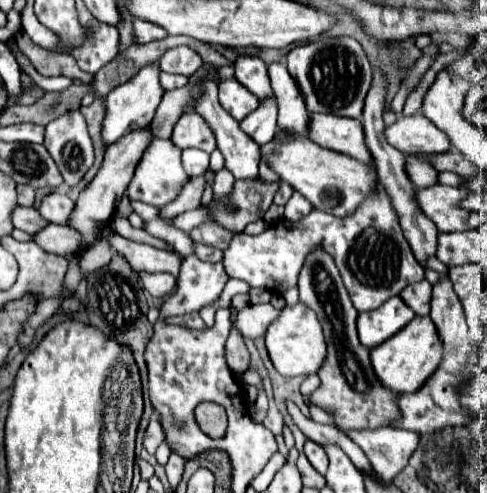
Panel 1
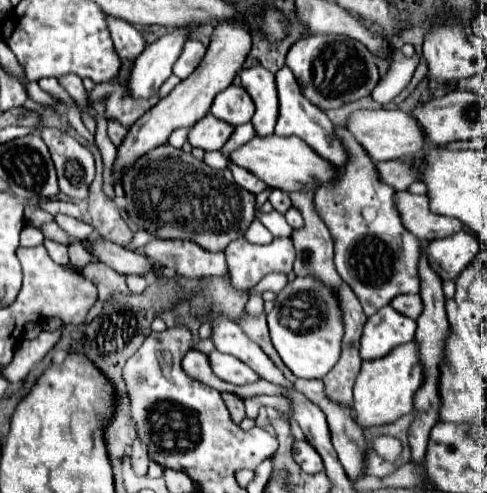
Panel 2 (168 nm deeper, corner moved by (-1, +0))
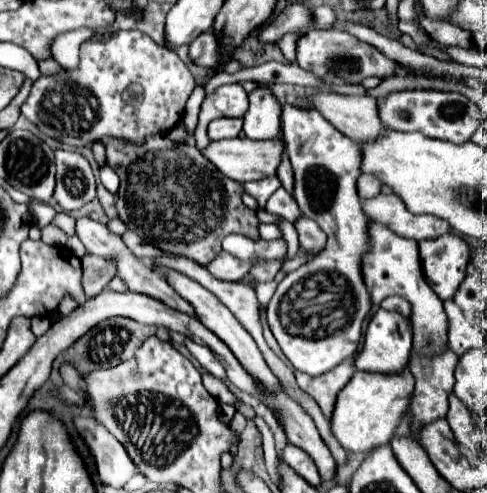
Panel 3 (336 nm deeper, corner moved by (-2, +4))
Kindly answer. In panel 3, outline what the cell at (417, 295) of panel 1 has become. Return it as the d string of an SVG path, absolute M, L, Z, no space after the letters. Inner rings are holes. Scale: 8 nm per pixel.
M390 296L390 298L382 300L380 306L382 306L384 310L396 310L396 312L400 312L402 316L410 316L410 304L408 304L404 298L400 298L400 296Z

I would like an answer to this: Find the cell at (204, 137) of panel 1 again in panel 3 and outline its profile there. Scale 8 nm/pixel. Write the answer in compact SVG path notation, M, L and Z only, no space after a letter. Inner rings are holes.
M218 118L208 126L210 140L236 138L242 130L242 118Z

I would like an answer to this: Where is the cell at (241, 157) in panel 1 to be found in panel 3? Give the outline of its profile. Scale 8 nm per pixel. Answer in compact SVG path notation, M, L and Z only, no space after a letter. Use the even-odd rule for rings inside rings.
M268 176L262 180L254 180L254 182L246 182L244 190L248 194L252 194L258 200L258 206L266 206L268 198L282 186L282 182L276 176Z

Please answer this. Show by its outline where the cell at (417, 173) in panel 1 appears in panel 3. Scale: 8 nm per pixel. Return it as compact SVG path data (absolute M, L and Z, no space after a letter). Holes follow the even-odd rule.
M362 174L362 176L358 178L358 194L360 194L360 198L376 196L376 194L380 192L380 188L382 188L382 184L380 184L374 176Z

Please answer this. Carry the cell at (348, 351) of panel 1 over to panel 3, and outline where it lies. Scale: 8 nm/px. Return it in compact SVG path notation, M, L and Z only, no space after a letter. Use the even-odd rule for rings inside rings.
M286 152L282 154L282 160L280 160L280 164L278 164L276 174L278 174L278 178L282 180L282 186L284 186L286 190L290 190L290 194L292 194L292 166L290 166L290 160L288 160Z

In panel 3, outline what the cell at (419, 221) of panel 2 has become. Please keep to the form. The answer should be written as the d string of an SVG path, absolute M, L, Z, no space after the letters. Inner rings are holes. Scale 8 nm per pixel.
M378 194L374 198L362 200L362 210L368 216L368 220L386 224L394 234L402 238L412 238L416 242L426 238L438 238L450 232L448 226L440 222L440 218L432 218L428 214L412 214L404 206L404 202L400 202L400 198L396 198L394 194Z

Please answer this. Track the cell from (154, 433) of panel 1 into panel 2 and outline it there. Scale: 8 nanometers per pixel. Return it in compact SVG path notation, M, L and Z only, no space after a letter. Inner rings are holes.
M135 440L135 442L133 442L133 454L131 454L131 458L133 458L133 466L135 466L137 474L139 474L139 476L147 474L149 454L147 454L147 446L145 446L141 440Z

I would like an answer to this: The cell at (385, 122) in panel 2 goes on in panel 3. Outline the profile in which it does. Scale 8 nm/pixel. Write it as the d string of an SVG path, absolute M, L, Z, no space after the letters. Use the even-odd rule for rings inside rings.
M314 92L310 96L310 106L354 142L370 142L384 132L376 100L370 96Z

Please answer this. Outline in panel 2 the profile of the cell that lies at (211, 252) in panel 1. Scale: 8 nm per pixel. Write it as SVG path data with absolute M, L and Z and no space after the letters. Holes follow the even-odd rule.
M157 238L143 248L143 254L149 256L153 262L179 272L179 276L185 278L223 276L227 272L223 252L211 252L187 240Z

